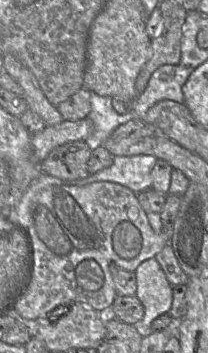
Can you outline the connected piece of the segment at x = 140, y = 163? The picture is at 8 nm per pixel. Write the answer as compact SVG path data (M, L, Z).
M152 155L114 156L110 167L84 179L63 181L66 185L86 186L94 182L114 182L137 195L152 189L152 169L157 158Z

